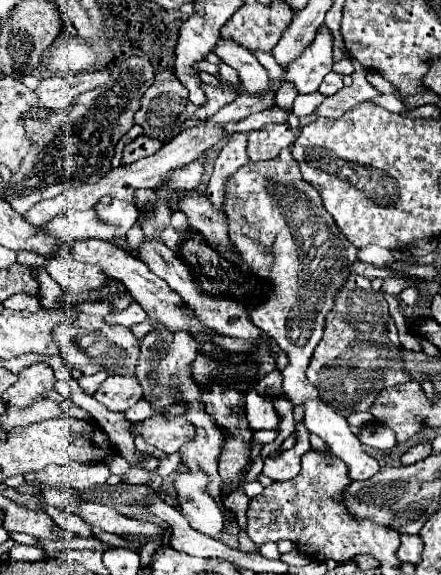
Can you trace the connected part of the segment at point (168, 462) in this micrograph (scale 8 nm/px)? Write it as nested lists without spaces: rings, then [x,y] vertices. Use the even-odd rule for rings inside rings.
[[[175,452],[175,454],[169,454],[167,458],[163,458],[161,460],[161,464],[159,464],[159,468],[155,470],[155,472],[159,472],[159,476],[169,476],[169,474],[173,474],[179,466],[181,466],[181,452]]]

